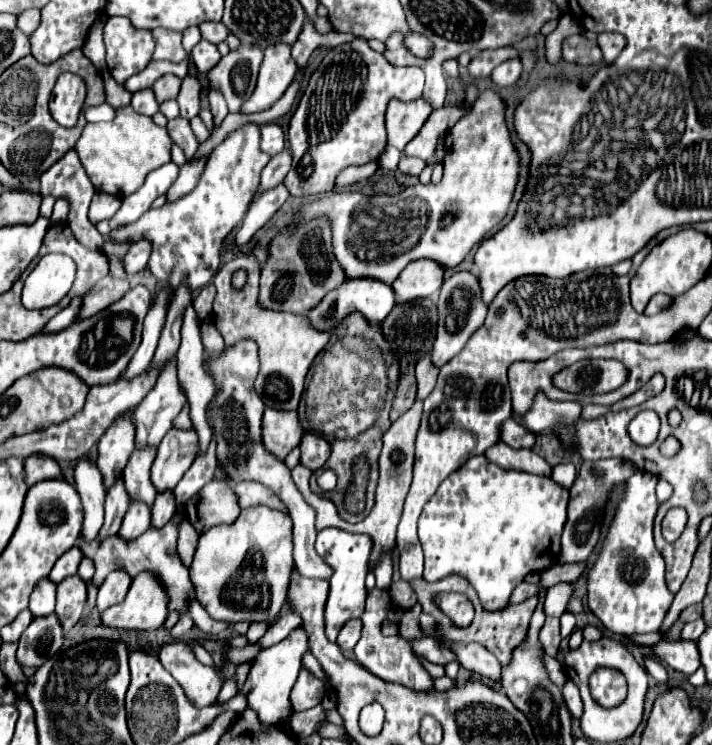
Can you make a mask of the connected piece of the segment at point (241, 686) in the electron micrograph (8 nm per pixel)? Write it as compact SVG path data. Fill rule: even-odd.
M302 627L294 629L280 643L264 649L256 661L236 667L238 691L248 699L248 707L256 711L262 725L284 725L292 715L290 691L302 669L302 655L308 651L308 635Z

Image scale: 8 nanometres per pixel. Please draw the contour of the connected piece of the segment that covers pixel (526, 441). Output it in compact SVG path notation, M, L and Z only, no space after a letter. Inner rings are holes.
M506 419L500 425L500 441L512 449L532 449L534 433L526 429L518 419Z

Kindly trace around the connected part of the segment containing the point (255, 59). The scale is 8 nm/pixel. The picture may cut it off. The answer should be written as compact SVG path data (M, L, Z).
M240 45L236 51L230 51L226 57L222 57L214 69L208 71L210 85L216 85L224 93L230 113L238 113L242 103L246 99L250 99L250 95L254 93L260 63L262 63L262 49L260 47L256 47L256 45Z

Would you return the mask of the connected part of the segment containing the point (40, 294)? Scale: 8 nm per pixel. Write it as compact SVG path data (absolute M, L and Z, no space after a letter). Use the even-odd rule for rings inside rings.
M44 255L22 289L26 309L44 309L62 301L74 283L76 265L68 255Z

